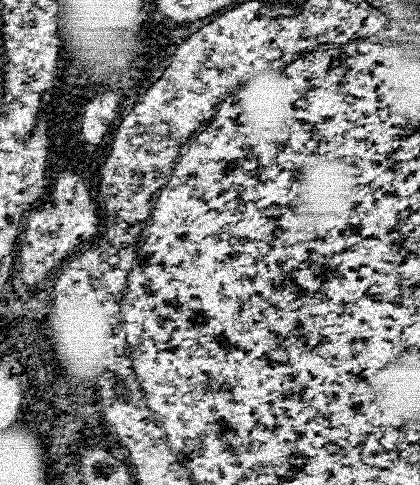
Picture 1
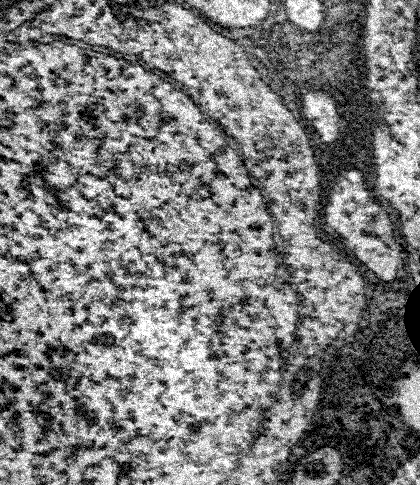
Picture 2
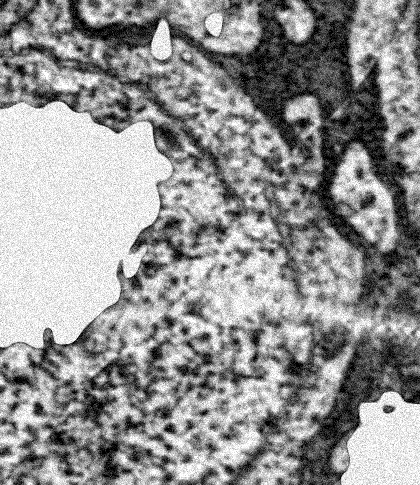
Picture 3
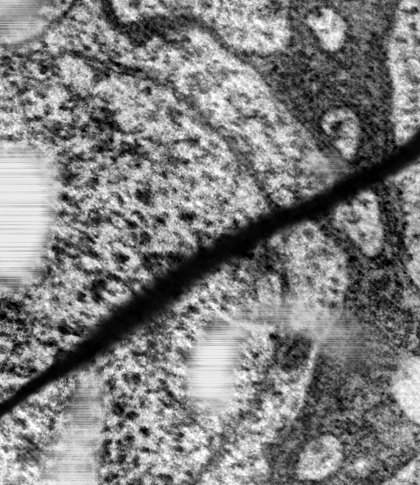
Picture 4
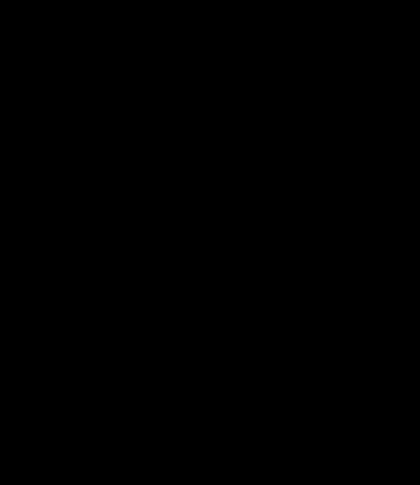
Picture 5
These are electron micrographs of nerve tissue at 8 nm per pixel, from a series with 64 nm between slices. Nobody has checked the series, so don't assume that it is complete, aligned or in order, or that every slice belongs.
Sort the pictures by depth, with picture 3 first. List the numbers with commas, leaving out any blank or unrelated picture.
3, 4, 2, 1

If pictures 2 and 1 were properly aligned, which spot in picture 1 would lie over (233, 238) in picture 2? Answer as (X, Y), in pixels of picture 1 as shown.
(186, 238)

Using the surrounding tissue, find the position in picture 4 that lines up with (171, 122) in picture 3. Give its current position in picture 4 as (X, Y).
(207, 128)

